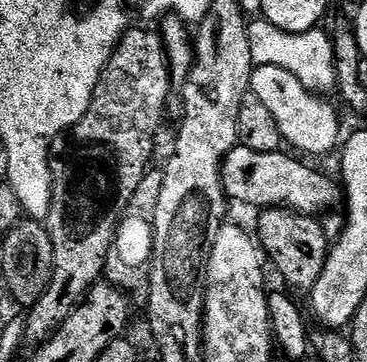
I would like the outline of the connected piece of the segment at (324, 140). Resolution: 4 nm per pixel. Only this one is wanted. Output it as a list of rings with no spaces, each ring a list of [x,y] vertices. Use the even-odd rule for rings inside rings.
[[[255,65],[251,71],[250,92],[257,99],[261,99],[261,103],[265,103],[266,109],[271,112],[273,120],[277,122],[284,142],[288,146],[291,144],[290,148],[296,154],[311,158],[323,157],[334,149],[336,152],[341,136],[339,137],[339,117],[335,114],[334,107],[320,94],[313,93],[304,87],[301,79],[297,79],[297,75],[285,71],[285,67]]]

